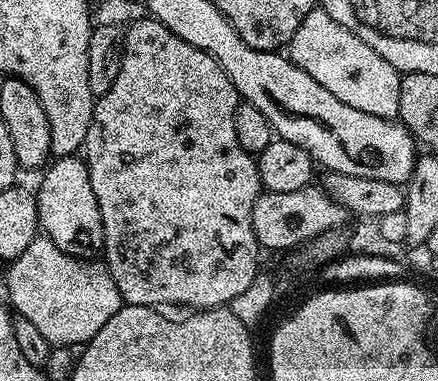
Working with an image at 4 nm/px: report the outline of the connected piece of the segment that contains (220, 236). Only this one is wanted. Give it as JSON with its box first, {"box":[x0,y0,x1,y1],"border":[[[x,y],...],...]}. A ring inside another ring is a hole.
{"box":[82,18,262,310],"border":[[[151,18],[143,19],[144,20],[134,21],[130,26],[127,25],[124,33],[122,70],[118,70],[118,78],[115,80],[114,86],[110,86],[110,90],[106,90],[106,94],[102,94],[95,103],[93,103],[90,130],[86,130],[86,142],[82,149],[82,159],[84,163],[87,164],[88,173],[90,174],[90,186],[94,190],[94,198],[98,198],[98,210],[102,214],[102,230],[104,231],[102,260],[109,274],[112,276],[113,281],[116,283],[124,304],[137,304],[138,306],[146,306],[147,308],[155,308],[157,310],[163,309],[165,307],[163,304],[181,304],[182,307],[188,308],[184,310],[203,310],[206,308],[228,306],[231,305],[234,298],[238,298],[238,294],[242,294],[242,290],[246,290],[246,286],[250,286],[250,282],[254,282],[254,278],[261,271],[260,255],[262,255],[262,249],[260,243],[256,241],[254,222],[252,221],[254,202],[259,198],[262,191],[258,166],[256,165],[257,157],[251,152],[242,150],[242,146],[238,146],[238,134],[234,134],[234,114],[236,113],[238,97],[236,95],[234,82],[230,82],[226,70],[222,70],[222,66],[218,66],[218,62],[210,54],[198,50],[198,46],[190,46],[190,42],[182,42],[182,38],[178,38],[178,34],[174,34],[169,28],[162,26],[162,22]]]}

